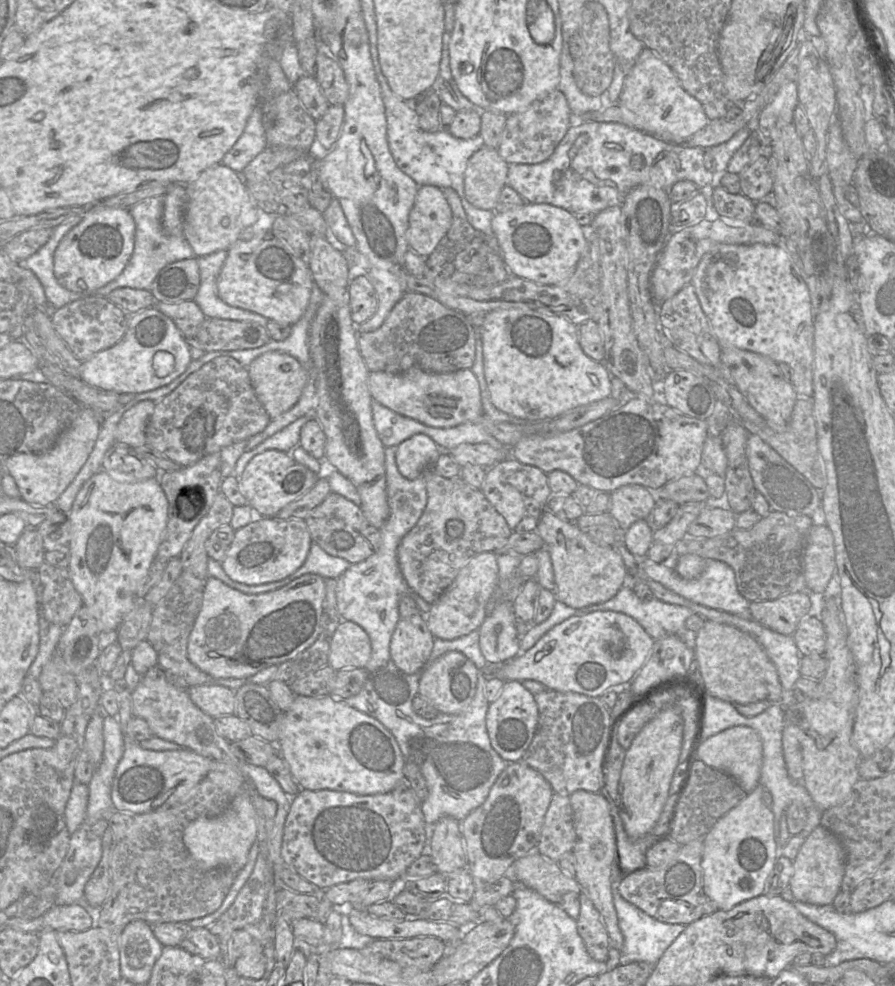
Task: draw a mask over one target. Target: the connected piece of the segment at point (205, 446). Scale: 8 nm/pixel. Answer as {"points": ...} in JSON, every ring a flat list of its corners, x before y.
{"points":[[219,356,190,374,155,406,146,425,146,443,180,467,190,466,208,454,263,431,271,421,252,387,247,367,230,356]]}

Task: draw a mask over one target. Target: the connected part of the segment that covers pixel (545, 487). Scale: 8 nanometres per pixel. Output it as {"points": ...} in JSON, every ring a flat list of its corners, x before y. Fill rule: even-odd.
{"points":[[509,457,488,468,480,487,486,499,503,516,509,528,517,532,533,532,552,495,547,474,537,467,522,464]]}

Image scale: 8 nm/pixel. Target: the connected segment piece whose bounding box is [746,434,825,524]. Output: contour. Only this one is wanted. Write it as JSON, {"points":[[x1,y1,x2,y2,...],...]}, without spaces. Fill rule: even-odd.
{"points":[[749,434,746,444,746,455,755,490,764,496,771,511,784,512,787,515,805,516,812,516,816,513,818,522,815,524,825,524,821,491,816,489,758,435]]}

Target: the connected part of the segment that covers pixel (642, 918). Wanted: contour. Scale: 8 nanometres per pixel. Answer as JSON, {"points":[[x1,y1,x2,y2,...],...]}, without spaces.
{"points":[[615,861,611,871,611,888,613,904,617,913,619,928,624,937,624,944,620,951,620,964,628,965,635,962,656,964,666,949,684,931,686,925,660,922,625,901,618,892,618,886,622,877,623,874,618,866,617,861]]}

